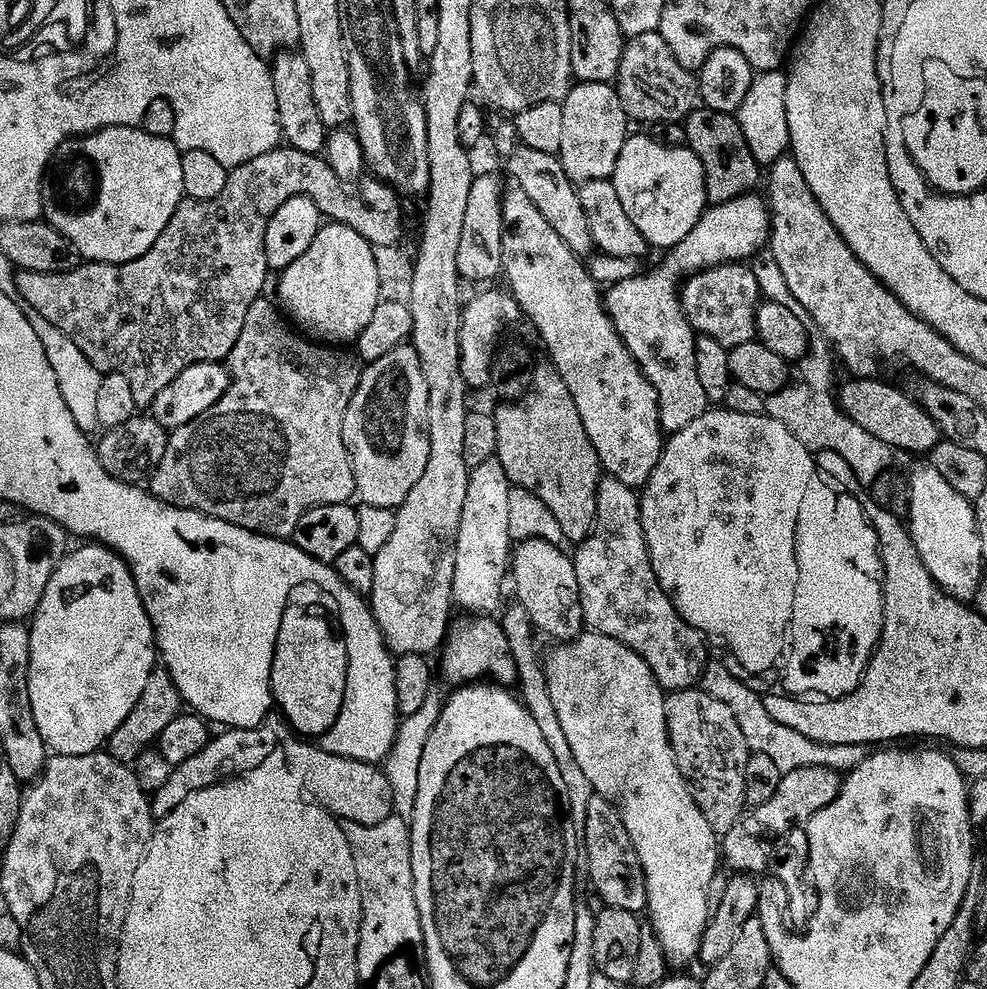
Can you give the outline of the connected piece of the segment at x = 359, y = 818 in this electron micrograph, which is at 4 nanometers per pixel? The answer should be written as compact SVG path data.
M300 738L291 739L284 744L286 767L300 779L309 797L337 820L378 826L378 822L386 822L394 814L390 782L377 765L335 756Z

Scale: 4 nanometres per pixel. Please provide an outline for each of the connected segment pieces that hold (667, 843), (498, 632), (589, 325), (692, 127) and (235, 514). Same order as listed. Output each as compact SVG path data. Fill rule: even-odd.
M588 630L581 634L577 640L560 642L553 648L556 649L549 656L545 655L543 657L542 671L544 673L544 681L548 683L550 702L554 702L554 711L558 713L558 722L566 734L566 739L570 742L570 751L574 753L574 758L577 760L582 774L586 774L586 778L590 781L593 793L606 798L606 802L614 805L616 813L619 814L626 826L626 834L630 834L630 842L634 842L634 850L638 850L638 858L642 862L644 881L646 882L646 890L648 891L646 916L652 919L650 921L650 927L652 933L656 935L658 942L662 946L665 959L668 960L669 965L673 969L687 969L684 967L691 960L695 961L699 957L704 931L708 929L709 918L706 910L706 898L709 893L710 882L713 881L718 873L718 869L721 867L722 852L718 847L716 831L712 829L710 822L706 822L702 810L698 810L698 806L692 797L692 789L684 783L684 776L678 770L678 762L672 753L672 743L668 737L668 723L666 722L666 693L660 687L660 683L654 678L650 666L646 666L643 658L638 654L634 654L634 650L622 646L622 642L618 642L614 638L606 638L602 634Z
M469 615L468 620L457 619L449 627L448 639L442 645L444 676L452 686L467 686L491 682L497 686L512 686L517 683L516 663L510 650L510 642L504 633L503 623L487 615Z
M513 187L511 191L505 191L502 196L503 279L508 279L507 287L519 302L521 313L536 327L541 342L548 347L547 359L562 374L566 390L570 390L574 406L578 406L582 426L586 426L590 442L594 442L601 469L626 486L643 489L654 474L666 443L666 433L660 425L660 408L656 405L656 391L612 325L604 306L604 296L585 261L576 256L562 238L558 238L550 222L542 218L538 206L534 206L520 188Z
M701 106L688 115L683 125L688 139L687 147L698 154L704 167L709 205L726 204L739 196L749 195L759 180L761 183L762 166L754 158L746 142L746 134L742 134L740 121L733 113L715 112Z
M261 298L254 302L254 306L250 306L250 311L246 314L246 326L242 326L242 338L238 338L231 356L226 361L226 367L232 377L231 386L213 408L206 410L206 414L194 418L194 422L175 429L169 435L166 454L162 454L162 462L151 478L150 491L152 495L170 506L178 506L213 516L222 522L230 522L242 530L250 530L259 536L273 536L276 540L288 540L294 534L298 522L302 522L302 518L311 508L346 504L356 496L356 479L352 469L352 459L348 456L348 447L344 441L344 419L352 396L360 385L362 368L355 359L352 361L344 353L347 351L313 342L303 335L297 334L293 325L282 315L281 309L273 301L272 304L268 298Z

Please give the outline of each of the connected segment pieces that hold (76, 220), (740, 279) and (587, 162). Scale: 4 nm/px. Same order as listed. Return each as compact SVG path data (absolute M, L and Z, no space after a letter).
M140 126L134 128L104 128L100 132L92 133L91 136L83 137L83 139L77 138L68 141L58 153L58 159L54 164L54 175L50 180L50 195L46 200L46 220L54 230L61 232L71 242L73 248L85 261L94 264L125 264L131 260L142 258L142 254L151 250L154 242L158 242L162 230L166 230L170 218L174 218L178 206L186 198L182 174L183 158L180 149L176 147L175 139L168 137L167 140L164 136L155 136L152 132L143 132L144 130Z
M747 263L723 264L689 275L682 285L680 305L692 331L714 338L726 349L753 343L756 335L756 310L762 303L759 284Z
M577 83L573 87L562 102L562 146L558 153L562 166L573 184L579 186L590 180L605 179L606 173L615 168L618 154L622 154L622 146L629 138L628 124L630 125L629 114L622 106L620 94L612 84Z

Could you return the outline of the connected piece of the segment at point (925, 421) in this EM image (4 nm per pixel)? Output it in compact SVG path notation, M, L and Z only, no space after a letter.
M873 378L862 380L849 379L849 384L838 388L838 403L843 412L848 415L850 422L858 422L866 434L874 434L878 442L886 442L897 453L924 452L931 454L942 437L934 418L922 410L903 387L895 388L892 384L883 384L883 379Z

